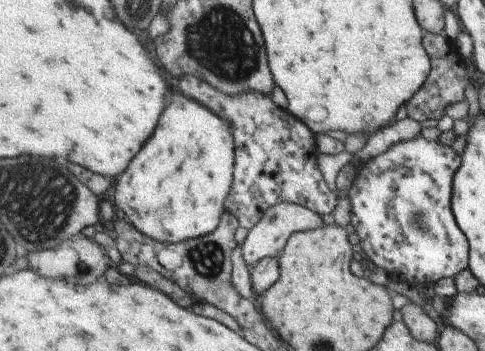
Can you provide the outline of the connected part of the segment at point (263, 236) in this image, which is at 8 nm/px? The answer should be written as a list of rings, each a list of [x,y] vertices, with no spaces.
[[[281,203],[266,212],[264,219],[249,231],[245,241],[240,246],[243,258],[250,268],[253,268],[265,257],[280,257],[289,239],[296,232],[317,230],[324,227],[322,218],[316,212],[295,203]]]

